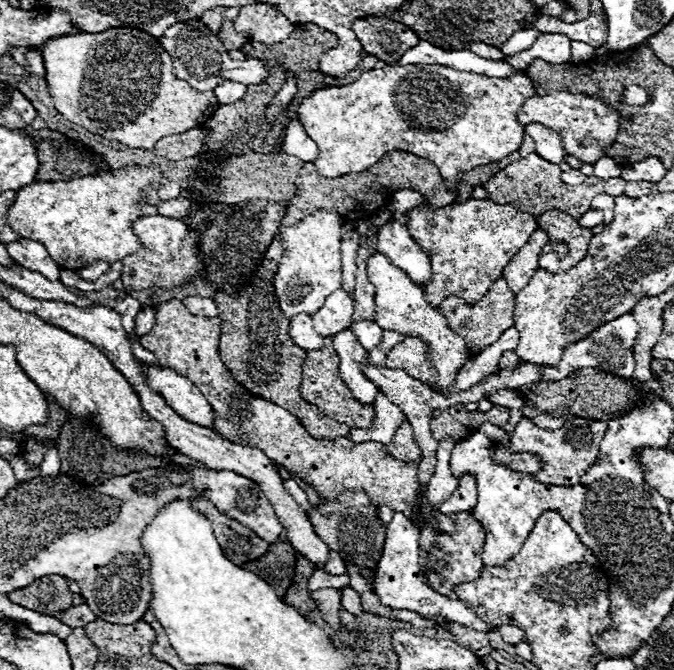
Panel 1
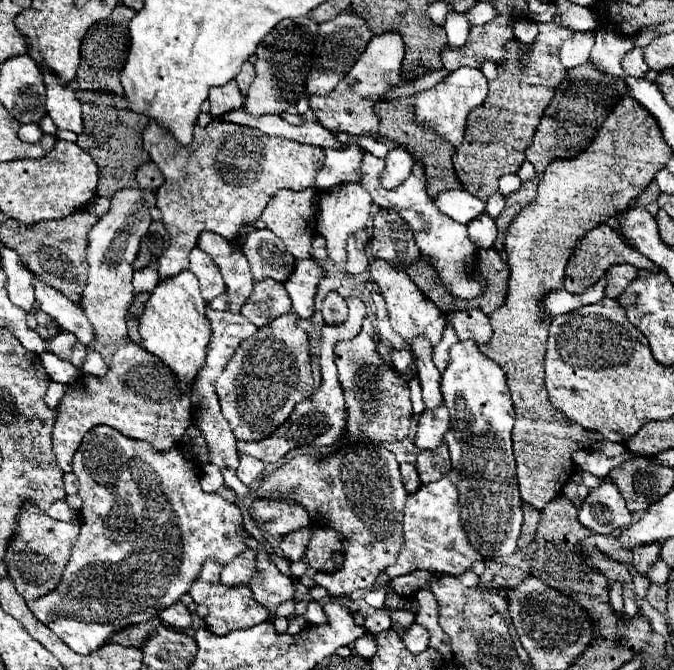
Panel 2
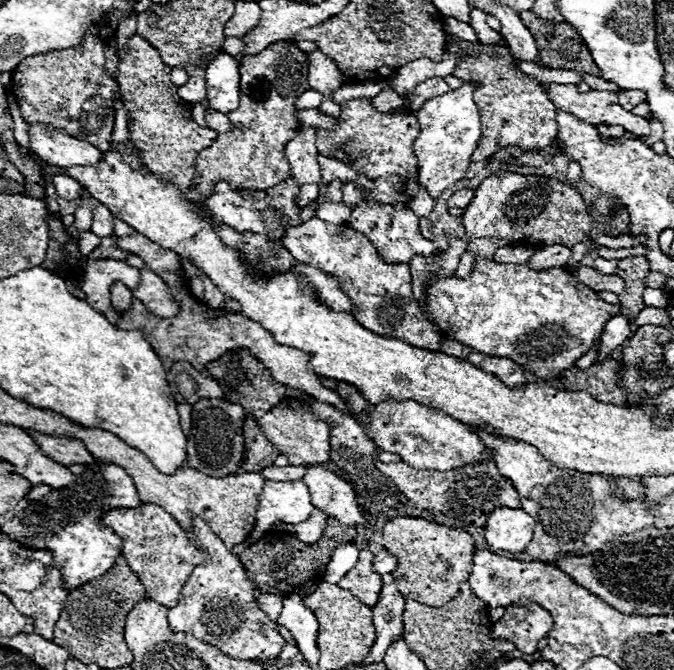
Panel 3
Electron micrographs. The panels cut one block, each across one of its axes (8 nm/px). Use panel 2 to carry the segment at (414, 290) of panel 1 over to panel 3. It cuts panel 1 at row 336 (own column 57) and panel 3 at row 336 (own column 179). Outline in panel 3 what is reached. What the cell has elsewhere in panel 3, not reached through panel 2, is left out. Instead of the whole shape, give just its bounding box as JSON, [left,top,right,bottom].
[284,218,442,350]

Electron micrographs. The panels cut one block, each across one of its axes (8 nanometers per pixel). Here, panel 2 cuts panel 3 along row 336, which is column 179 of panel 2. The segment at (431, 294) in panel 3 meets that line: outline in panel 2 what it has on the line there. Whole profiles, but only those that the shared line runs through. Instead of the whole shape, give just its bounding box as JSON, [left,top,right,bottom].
[26,426,248,654]

